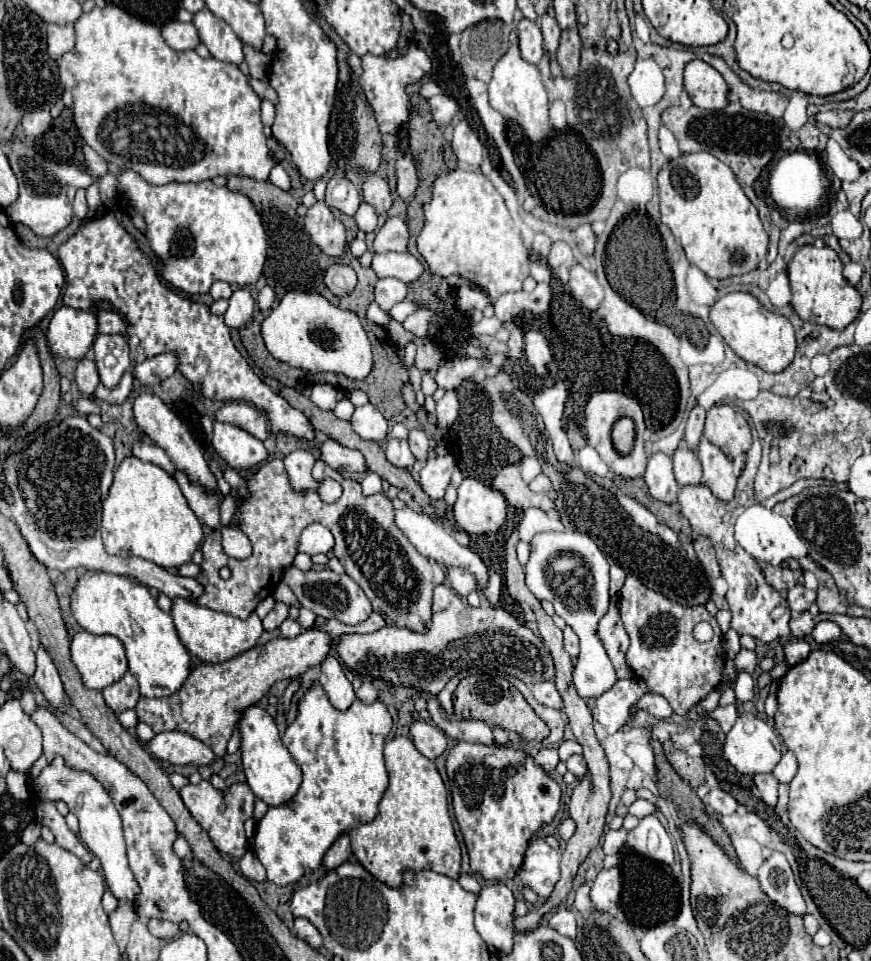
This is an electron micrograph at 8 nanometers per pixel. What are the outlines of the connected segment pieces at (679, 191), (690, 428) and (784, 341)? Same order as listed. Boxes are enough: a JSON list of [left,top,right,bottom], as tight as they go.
[[658,152,768,280],[686,408,706,452],[710,292,796,372]]

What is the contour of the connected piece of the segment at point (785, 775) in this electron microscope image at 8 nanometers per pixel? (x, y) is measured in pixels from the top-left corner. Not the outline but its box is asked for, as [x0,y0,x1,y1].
[774,750,796,782]

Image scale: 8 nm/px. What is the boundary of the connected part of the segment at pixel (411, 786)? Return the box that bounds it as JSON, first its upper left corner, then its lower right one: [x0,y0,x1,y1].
[348,736,460,888]

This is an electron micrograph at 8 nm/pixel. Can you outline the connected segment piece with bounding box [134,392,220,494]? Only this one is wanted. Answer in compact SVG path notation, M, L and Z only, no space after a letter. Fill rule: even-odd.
M150 392L138 394L138 398L136 398L136 402L134 402L134 416L136 416L136 422L138 422L140 430L142 430L156 446L160 446L160 448L168 454L168 458L174 462L174 466L176 466L180 472L184 472L192 484L202 486L202 488L204 488L206 492L210 492L210 494L220 494L218 484L216 484L216 476L212 474L212 470L210 470L210 466L208 466L208 462L206 462L206 458L204 458L204 452L202 452L200 444L192 438L192 434L188 432L188 428L178 420L178 416L176 416L158 396L154 396L154 394L150 394Z

